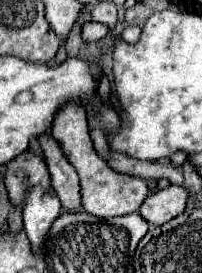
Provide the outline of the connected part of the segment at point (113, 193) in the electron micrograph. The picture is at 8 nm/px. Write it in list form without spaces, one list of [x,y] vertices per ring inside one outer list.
[[[67,106],[57,116],[57,122],[53,122],[51,136],[61,142],[61,148],[67,156],[67,160],[75,166],[79,178],[81,178],[81,196],[83,196],[83,208],[85,212],[97,216],[97,218],[113,218],[113,216],[125,216],[139,210],[143,200],[149,194],[149,182],[137,176],[119,174],[107,166],[107,162],[95,152],[89,128],[87,128],[87,116],[79,106]]]

